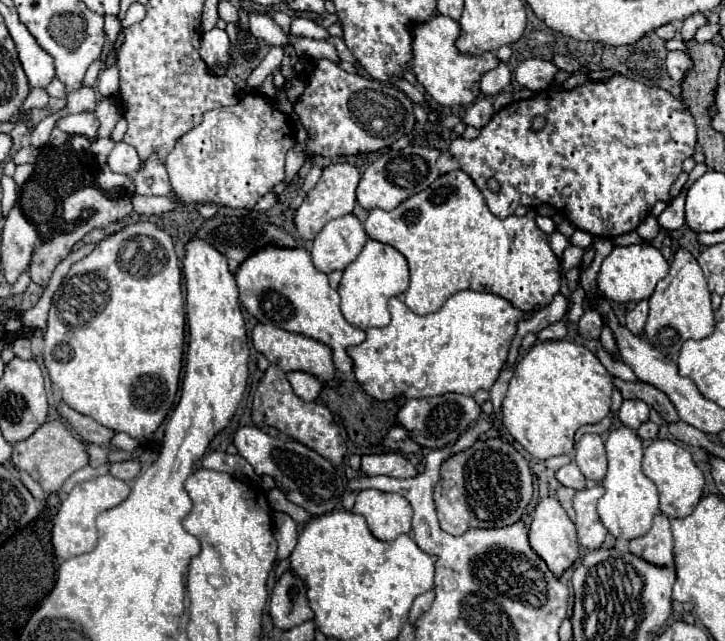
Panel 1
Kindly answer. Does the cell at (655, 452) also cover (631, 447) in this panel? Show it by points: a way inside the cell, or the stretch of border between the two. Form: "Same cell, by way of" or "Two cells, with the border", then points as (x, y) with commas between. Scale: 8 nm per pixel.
Two cells, with the border (645, 445), (642, 469), (644, 470), (644, 473), (656, 484), (656, 487), (658, 488), (660, 513)

